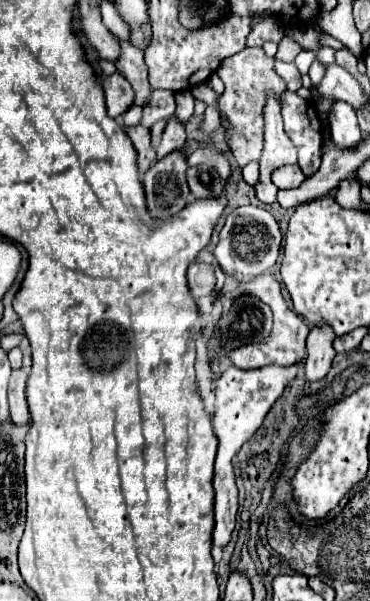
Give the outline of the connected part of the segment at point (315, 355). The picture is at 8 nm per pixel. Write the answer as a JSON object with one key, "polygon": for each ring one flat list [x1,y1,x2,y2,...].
{"polygon":[[322,323,320,327,314,325,310,329,308,357,306,357,306,365,304,365,306,379,318,381,328,373,328,369,332,365,332,359,336,355,334,347,332,347,334,339,336,339,336,335,334,335,334,331,328,323]]}

